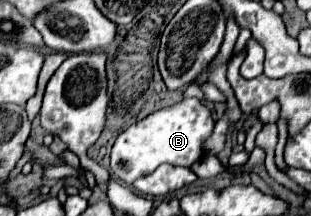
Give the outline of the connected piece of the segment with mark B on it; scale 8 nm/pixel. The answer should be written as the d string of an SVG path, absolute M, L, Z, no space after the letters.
M187 98L173 106L155 110L117 136L111 150L111 172L117 180L123 180L127 186L131 186L135 180L151 174L165 162L177 166L193 166L193 162L199 162L205 156L203 142L211 136L213 126L215 120L211 110L205 108L197 98Z

